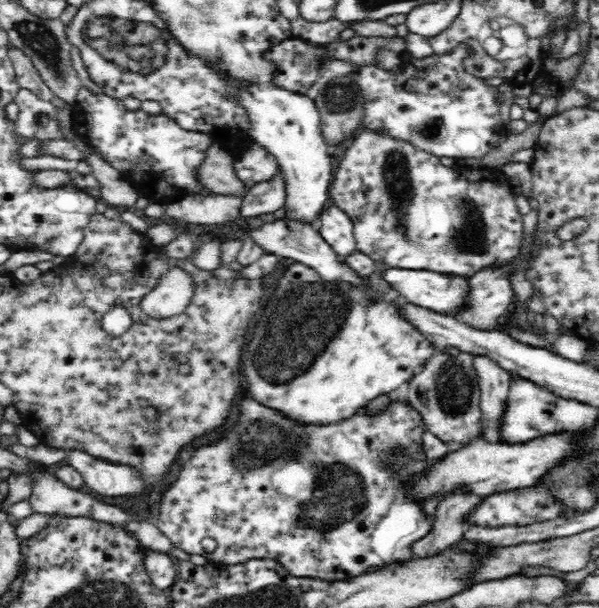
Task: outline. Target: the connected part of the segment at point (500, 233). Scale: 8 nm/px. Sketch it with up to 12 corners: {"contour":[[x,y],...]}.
{"contour":[[385,127],[347,142],[330,203],[393,268],[517,267],[524,221],[471,174]]}

